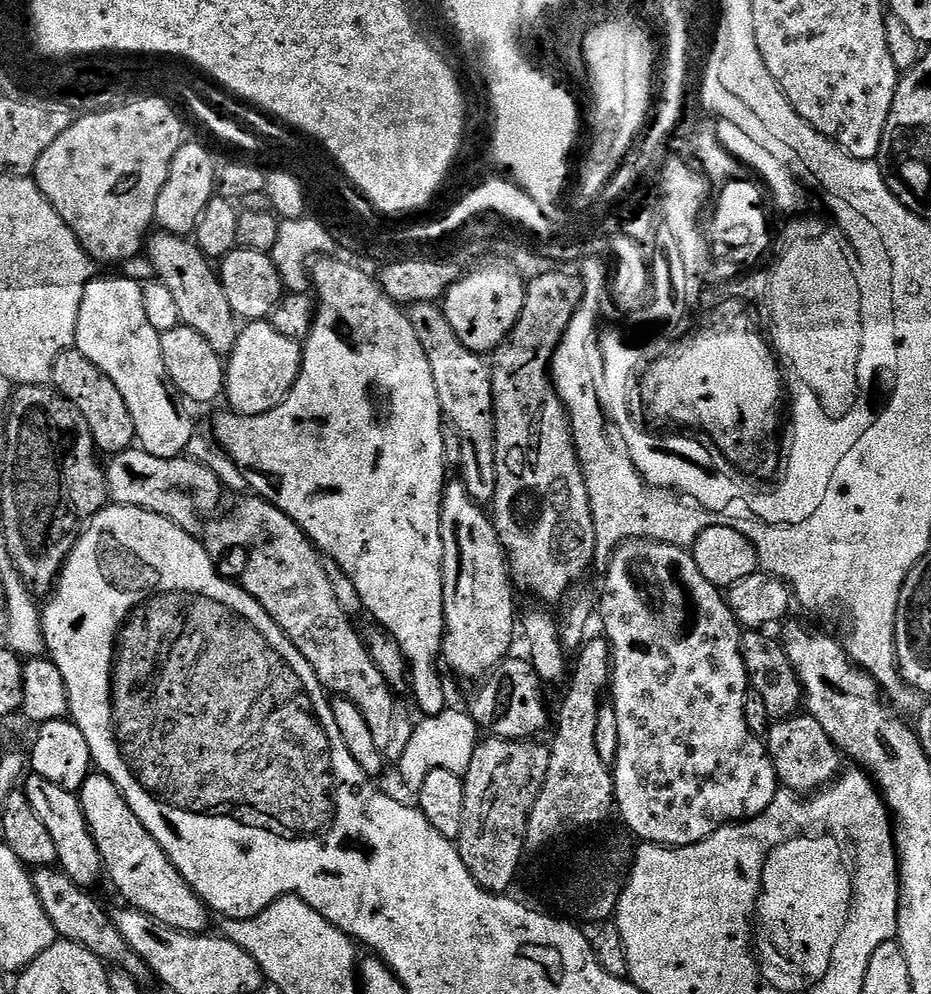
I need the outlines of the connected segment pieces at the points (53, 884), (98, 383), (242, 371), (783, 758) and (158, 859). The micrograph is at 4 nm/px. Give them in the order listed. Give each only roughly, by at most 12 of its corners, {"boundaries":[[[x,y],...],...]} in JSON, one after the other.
{"boundaries":[[[55,867],[32,884],[59,939],[149,975],[109,909]],[[83,351],[59,359],[54,387],[101,453],[137,443],[126,395]],[[241,329],[225,365],[233,411],[266,414],[304,365],[295,335]],[[793,714],[766,735],[778,780],[796,794],[828,788],[842,753],[822,722]],[[109,776],[78,793],[132,908],[203,933],[210,909]]]}

